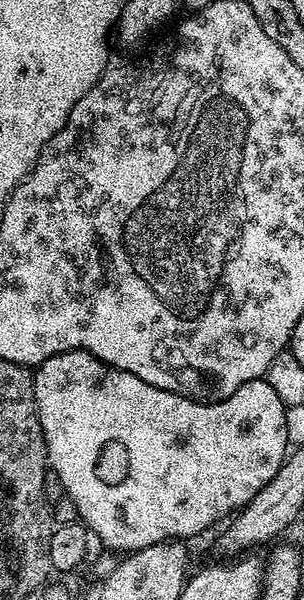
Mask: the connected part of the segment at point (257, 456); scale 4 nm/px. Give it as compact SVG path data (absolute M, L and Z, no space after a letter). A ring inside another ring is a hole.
M73 349L55 357L49 357L44 364L33 370L32 376L38 418L46 440L46 460L49 468L56 471L60 483L66 488L66 496L72 499L72 503L76 503L81 524L85 525L97 540L99 537L108 548L115 549L110 551L118 555L129 555L144 547L152 547L161 541L182 541L187 539L186 537L194 537L197 533L204 532L206 528L217 526L223 519L229 518L235 511L244 508L273 479L276 471L280 471L282 462L288 456L285 433L285 413L288 406L282 402L280 395L276 395L276 391L272 391L272 387L264 379L244 383L232 395L211 400L211 405L205 405L202 399L152 387L152 383L144 383L144 379L136 379L136 375L128 371L120 371L116 367L106 365L82 349ZM198 445L226 445L226 485L242 485L242 501L238 501L238 489L234 489L234 501L230 501L230 505L222 509L222 517L219 513L214 513L214 517L206 513L206 509L210 509L210 501L218 501L218 485L198 485Z

